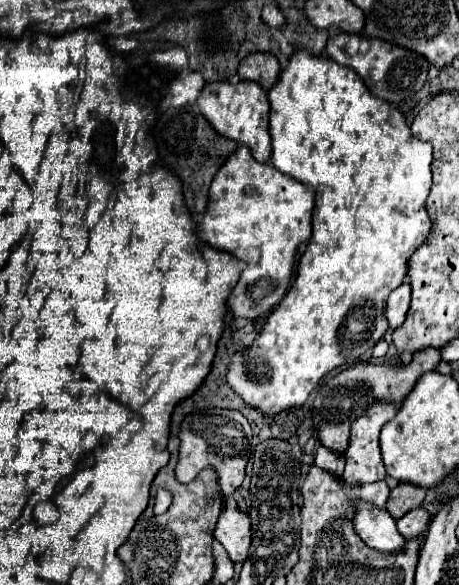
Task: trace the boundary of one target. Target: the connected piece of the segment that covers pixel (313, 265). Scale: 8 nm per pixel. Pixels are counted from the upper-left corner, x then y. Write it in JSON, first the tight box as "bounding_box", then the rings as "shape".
{"bounding_box":[226,51,432,417],"shape":[[[308,51],[292,55],[290,65],[280,75],[280,83],[268,93],[268,99],[272,165],[280,173],[290,173],[316,189],[312,239],[300,257],[294,285],[270,313],[248,351],[238,351],[230,357],[226,371],[230,389],[240,393],[252,409],[272,417],[304,405],[326,373],[348,365],[350,359],[360,359],[384,337],[388,329],[384,317],[386,297],[404,283],[412,253],[432,231],[426,211],[426,197],[432,187],[432,147],[420,143],[410,133],[404,115],[396,107],[372,97],[350,67],[314,57]]]}

